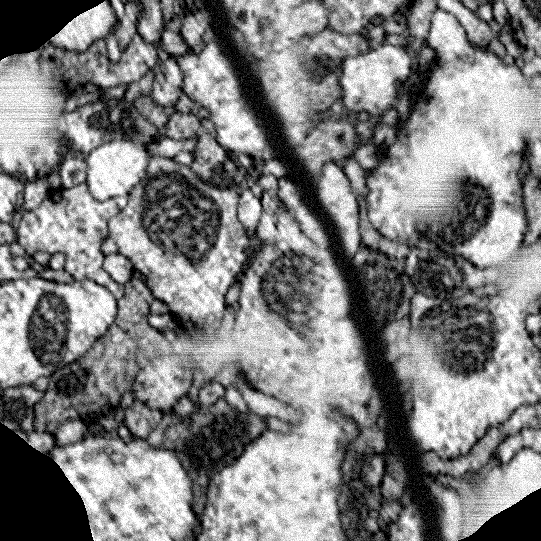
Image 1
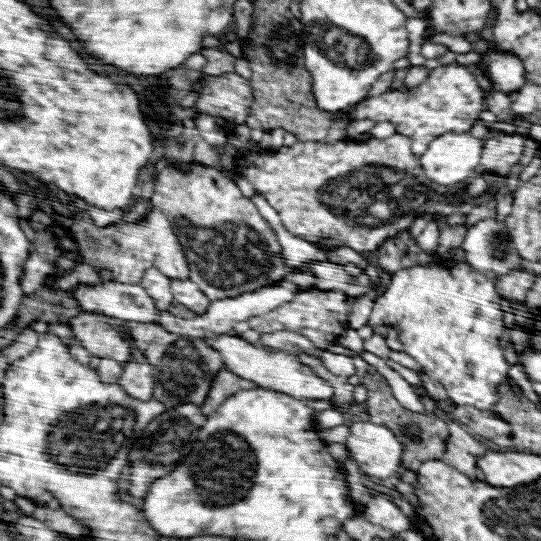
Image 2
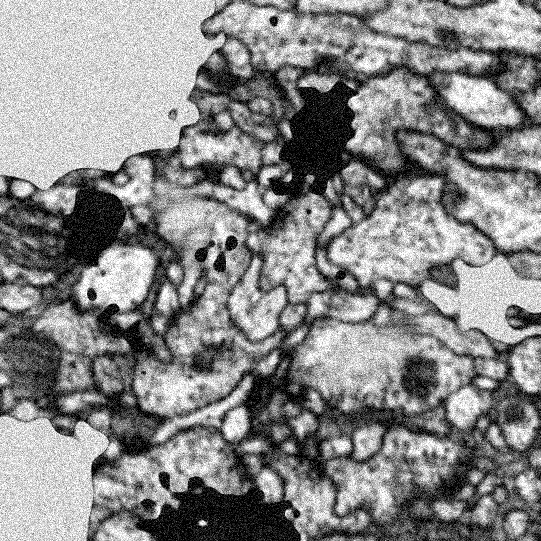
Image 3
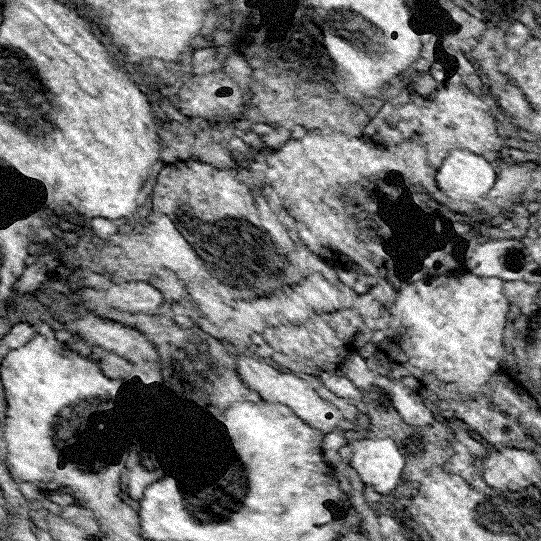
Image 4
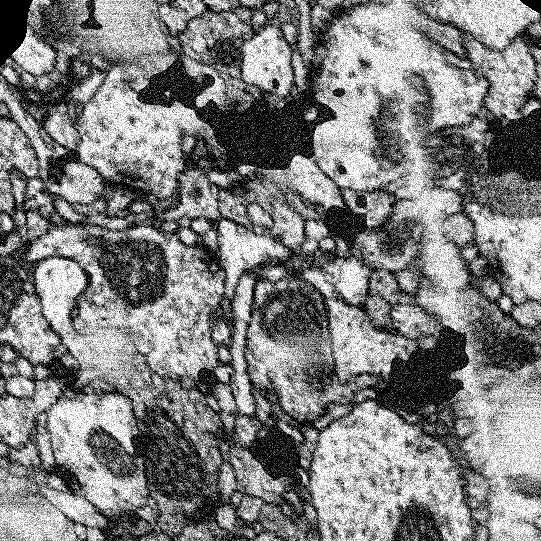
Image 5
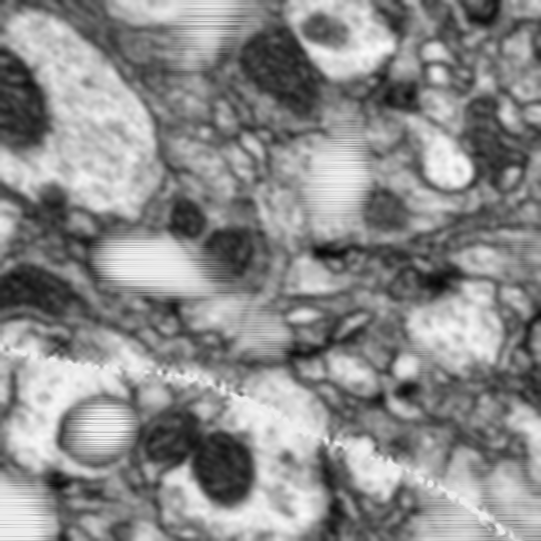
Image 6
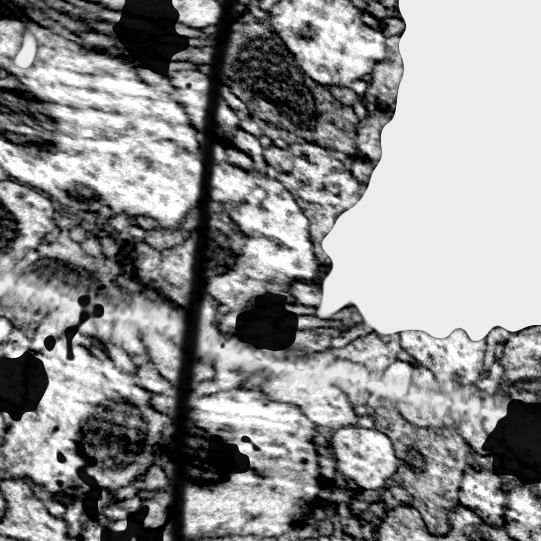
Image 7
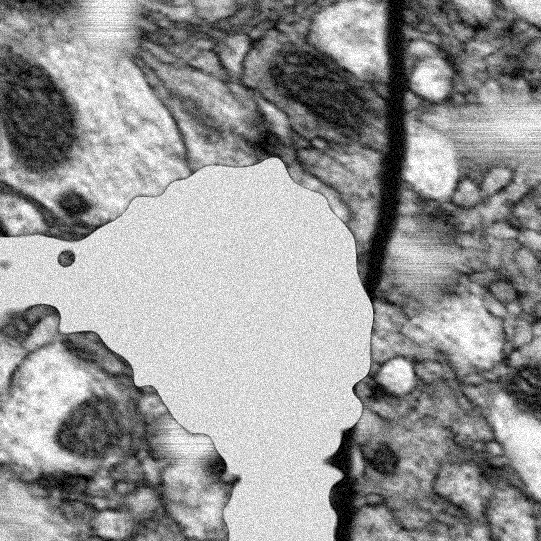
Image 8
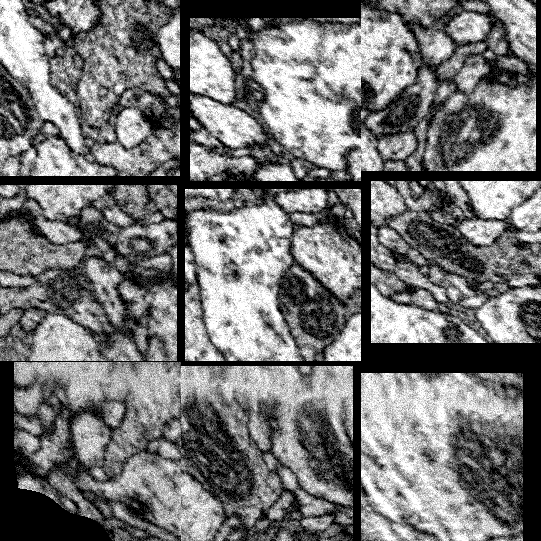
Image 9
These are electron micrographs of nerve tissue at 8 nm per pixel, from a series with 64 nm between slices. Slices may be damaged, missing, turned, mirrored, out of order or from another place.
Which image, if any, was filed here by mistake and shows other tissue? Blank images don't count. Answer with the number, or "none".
3

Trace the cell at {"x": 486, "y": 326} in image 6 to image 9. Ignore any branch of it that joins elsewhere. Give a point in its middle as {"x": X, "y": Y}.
{"x": 63, "y": 190}

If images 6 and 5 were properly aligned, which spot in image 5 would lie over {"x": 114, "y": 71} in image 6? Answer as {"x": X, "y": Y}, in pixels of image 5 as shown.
{"x": 321, "y": 533}

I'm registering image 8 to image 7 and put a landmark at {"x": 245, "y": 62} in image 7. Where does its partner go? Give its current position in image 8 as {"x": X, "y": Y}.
{"x": 278, "y": 68}

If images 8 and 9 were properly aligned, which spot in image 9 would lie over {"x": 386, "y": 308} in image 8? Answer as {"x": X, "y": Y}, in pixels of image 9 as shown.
{"x": 133, "y": 209}

